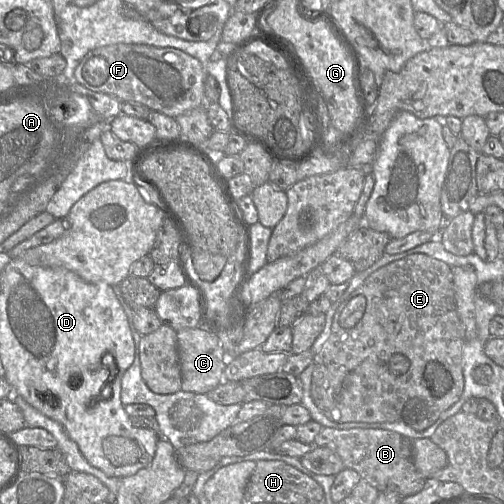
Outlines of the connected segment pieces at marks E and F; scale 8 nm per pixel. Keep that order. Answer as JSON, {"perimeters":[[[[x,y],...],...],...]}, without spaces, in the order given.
{"perimeters":[[[[415,253],[403,259],[393,261],[373,272],[364,283],[355,289],[346,299],[340,301],[336,310],[331,332],[320,349],[314,353],[312,363],[314,371],[311,380],[311,395],[317,408],[330,420],[344,422],[399,422],[423,431],[432,426],[440,414],[455,404],[464,390],[462,352],[465,343],[465,327],[461,322],[456,305],[453,274],[451,267],[438,259],[422,253]]],[[[124,43],[89,51],[74,72],[75,80],[91,91],[116,97],[120,101],[142,104],[171,118],[205,105],[207,75],[197,58],[179,49]]]]}

